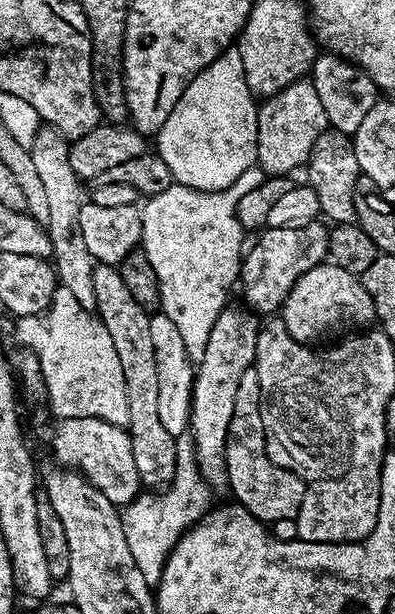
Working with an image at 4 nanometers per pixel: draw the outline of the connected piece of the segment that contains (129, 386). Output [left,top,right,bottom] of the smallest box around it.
[92,264,176,488]

